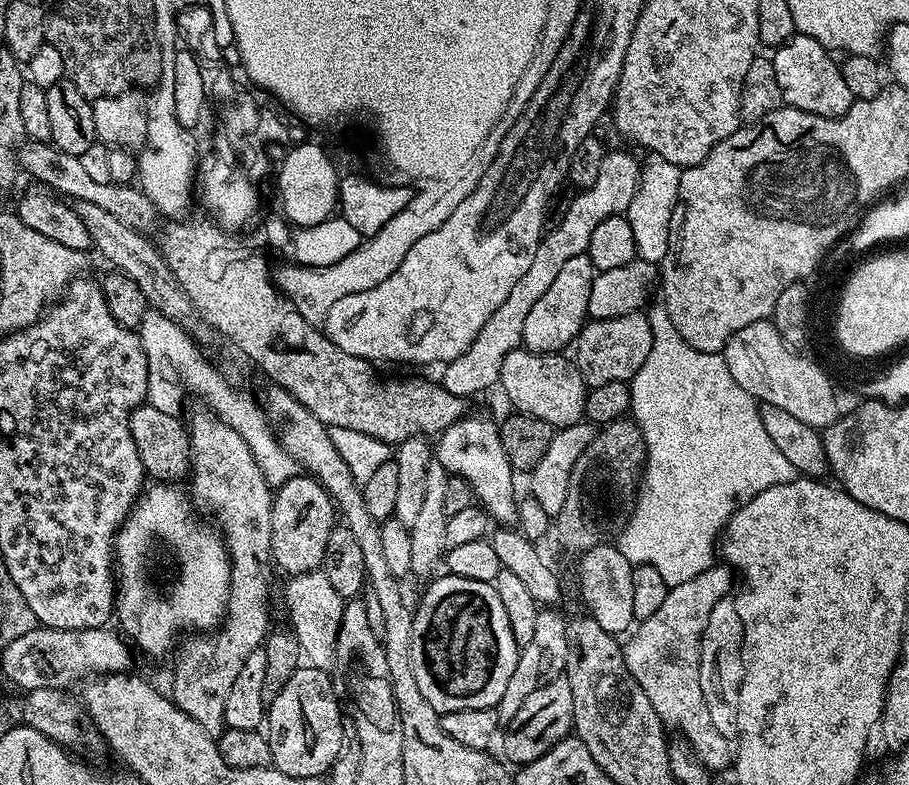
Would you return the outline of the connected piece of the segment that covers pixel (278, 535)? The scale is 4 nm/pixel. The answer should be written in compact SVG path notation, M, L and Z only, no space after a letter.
M297 474L275 489L272 497L271 559L289 577L317 571L323 565L326 542L338 524L338 509L331 493L308 474Z

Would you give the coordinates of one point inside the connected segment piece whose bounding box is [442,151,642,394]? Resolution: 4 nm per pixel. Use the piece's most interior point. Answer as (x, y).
(478, 368)

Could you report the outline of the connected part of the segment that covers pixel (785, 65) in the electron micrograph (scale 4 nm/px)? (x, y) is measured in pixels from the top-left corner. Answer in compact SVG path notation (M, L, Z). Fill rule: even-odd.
M791 36L782 47L771 53L774 75L778 78L778 90L782 90L784 104L789 108L806 110L822 118L838 118L850 110L854 97L840 73L837 57L814 38Z

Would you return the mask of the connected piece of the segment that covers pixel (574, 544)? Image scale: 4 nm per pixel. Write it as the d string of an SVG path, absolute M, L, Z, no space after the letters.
M631 418L603 425L590 446L582 450L582 458L578 458L574 470L570 470L566 502L562 502L554 516L554 532L570 551L575 554L589 552L595 544L622 531L636 507L644 457L642 430Z

